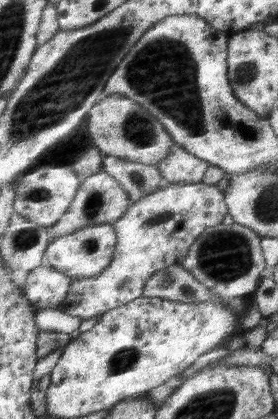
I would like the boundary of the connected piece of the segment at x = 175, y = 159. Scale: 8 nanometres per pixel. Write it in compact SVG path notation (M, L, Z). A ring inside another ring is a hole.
M176 143L166 160L157 165L157 172L165 178L164 186L174 183L204 183L213 164Z

